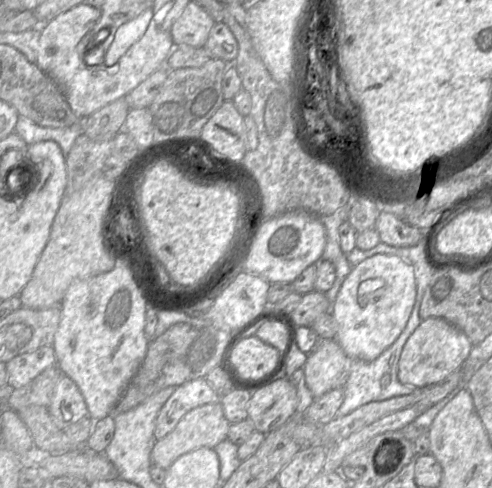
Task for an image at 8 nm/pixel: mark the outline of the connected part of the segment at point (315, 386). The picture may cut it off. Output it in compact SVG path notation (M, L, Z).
M319 339L303 367L306 384L314 398L331 389L333 381L347 368L349 357L333 339Z

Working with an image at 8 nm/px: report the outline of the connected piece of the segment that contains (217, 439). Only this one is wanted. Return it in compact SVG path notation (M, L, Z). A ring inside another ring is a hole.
M220 402L198 406L187 412L175 428L162 439L156 440L151 452L151 465L168 469L180 456L199 448L214 448L227 438L230 423L224 416Z

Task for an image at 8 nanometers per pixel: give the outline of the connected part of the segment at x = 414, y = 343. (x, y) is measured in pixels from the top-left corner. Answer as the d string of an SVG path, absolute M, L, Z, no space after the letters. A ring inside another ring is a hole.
M441 317L422 320L404 345L398 363L398 379L402 384L417 387L435 385L461 368L472 347L467 335L447 320Z

